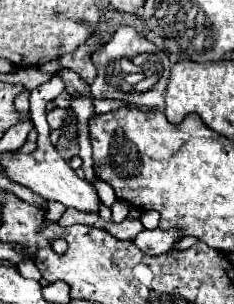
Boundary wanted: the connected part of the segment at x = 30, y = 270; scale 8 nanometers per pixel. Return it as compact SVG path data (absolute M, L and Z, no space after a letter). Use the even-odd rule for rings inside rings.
M32 260L20 262L20 264L18 264L18 270L20 270L20 274L22 274L24 278L32 278L32 280L36 280L36 282L42 280L42 274L40 274L40 270L36 268L36 264L34 264Z

